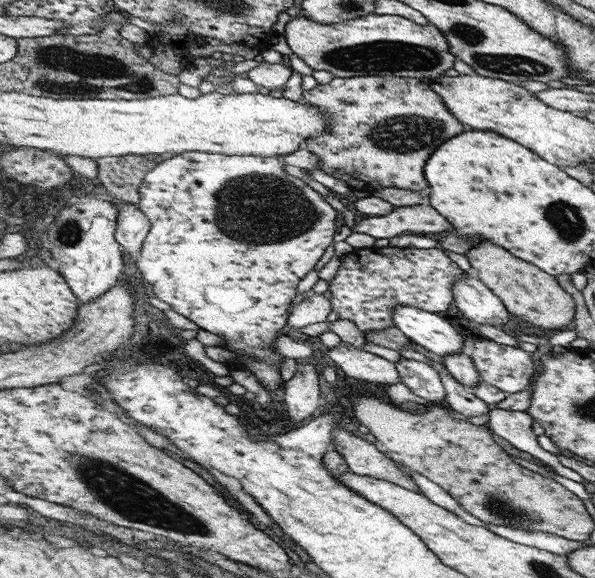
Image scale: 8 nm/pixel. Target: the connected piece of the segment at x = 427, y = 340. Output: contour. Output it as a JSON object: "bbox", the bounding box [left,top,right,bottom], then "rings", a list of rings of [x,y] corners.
{"bbox":[392,306,464,358],"rings":[[[396,306],[392,310],[394,326],[398,327],[418,349],[436,358],[456,355],[464,348],[464,336],[444,315],[426,312],[412,306]]]}

